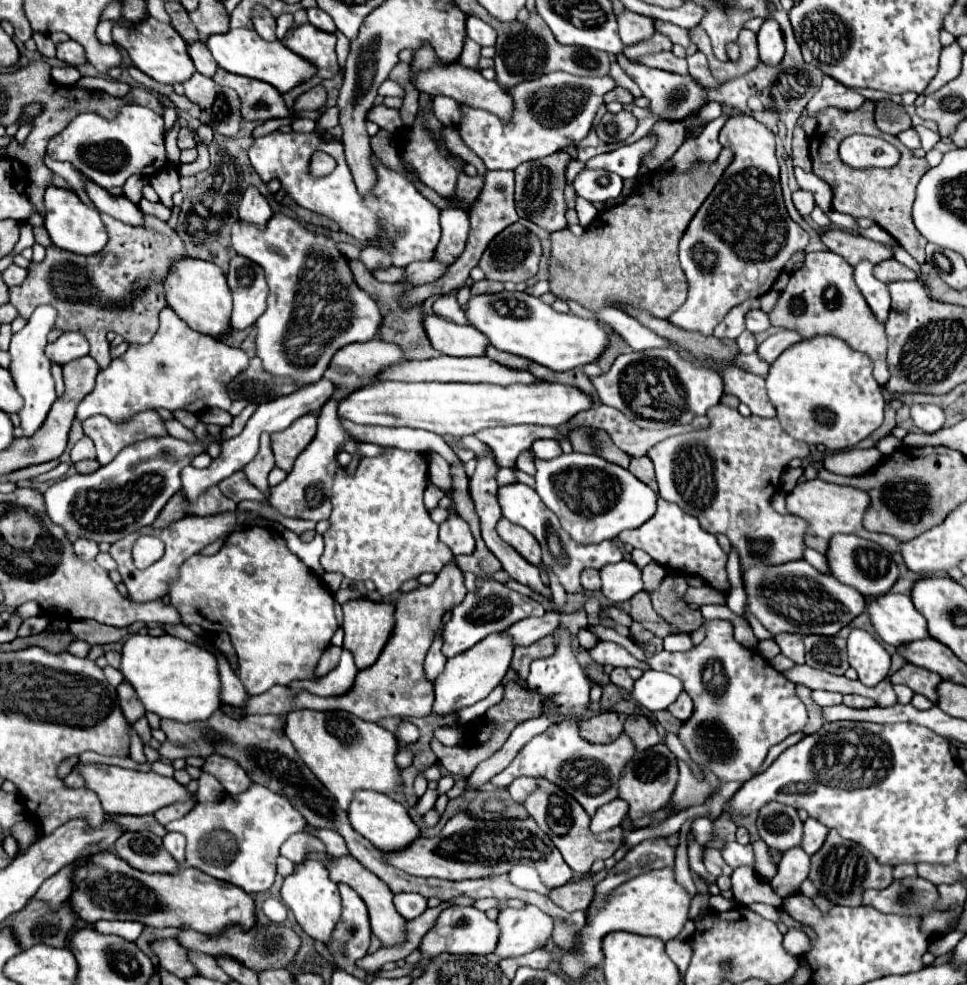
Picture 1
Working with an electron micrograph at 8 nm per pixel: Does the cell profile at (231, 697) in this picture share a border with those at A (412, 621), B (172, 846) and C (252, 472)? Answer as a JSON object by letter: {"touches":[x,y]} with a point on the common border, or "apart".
{"A":{"touches":[246,701]},"B":"apart","C":"apart"}

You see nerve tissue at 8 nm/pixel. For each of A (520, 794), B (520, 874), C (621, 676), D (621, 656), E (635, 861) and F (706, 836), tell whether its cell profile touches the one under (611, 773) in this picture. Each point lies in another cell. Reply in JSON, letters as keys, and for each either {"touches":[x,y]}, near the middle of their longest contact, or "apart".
{"A":{"touches":[520,777]},"B":"apart","C":"apart","D":"apart","E":"apart","F":"apart"}

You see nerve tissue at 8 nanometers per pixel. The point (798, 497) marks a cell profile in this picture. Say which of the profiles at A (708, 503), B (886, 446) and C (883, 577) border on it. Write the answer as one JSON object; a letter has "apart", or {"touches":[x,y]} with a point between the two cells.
{"A":{"touches":[807,528]},"B":"apart","C":{"touches":[859,537]}}

